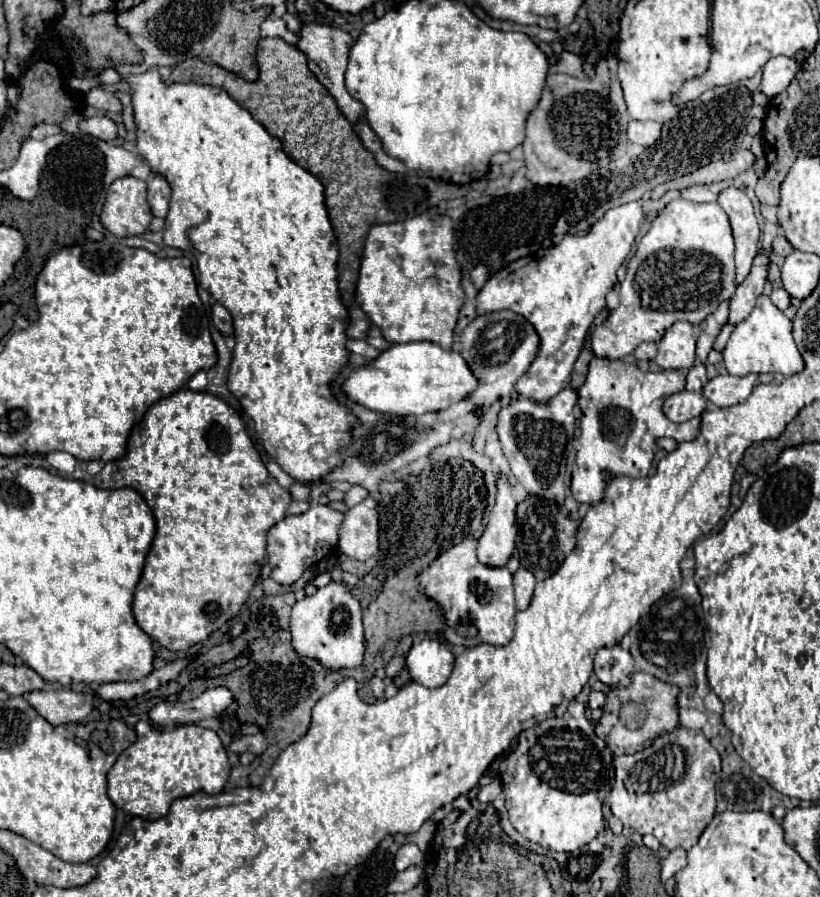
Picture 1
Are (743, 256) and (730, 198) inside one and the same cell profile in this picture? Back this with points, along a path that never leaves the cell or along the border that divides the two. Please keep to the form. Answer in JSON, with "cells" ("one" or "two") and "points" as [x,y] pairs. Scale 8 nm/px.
{"cells":"one","points":[[745,236]]}

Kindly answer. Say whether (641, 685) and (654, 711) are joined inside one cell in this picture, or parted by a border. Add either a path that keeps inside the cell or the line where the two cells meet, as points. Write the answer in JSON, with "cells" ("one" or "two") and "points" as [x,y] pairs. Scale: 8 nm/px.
{"cells":"one","points":[[645,699]]}

